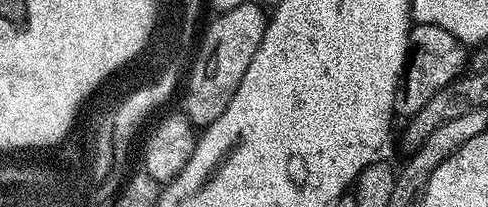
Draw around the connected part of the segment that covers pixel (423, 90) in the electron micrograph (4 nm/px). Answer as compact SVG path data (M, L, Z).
M414 22L409 28L409 54L405 56L405 69L401 73L401 82L397 84L395 93L394 116L408 117L419 113L419 109L423 109L423 105L427 105L427 101L431 101L431 97L439 93L439 89L458 78L467 67L465 51L466 44L447 29L441 29L439 25Z

